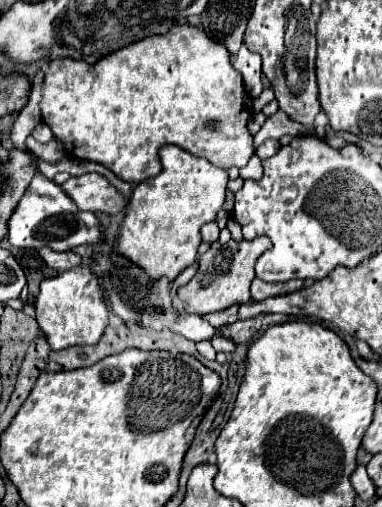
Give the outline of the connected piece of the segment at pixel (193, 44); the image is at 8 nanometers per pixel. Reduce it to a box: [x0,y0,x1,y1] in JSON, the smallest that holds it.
[42,24,254,182]

